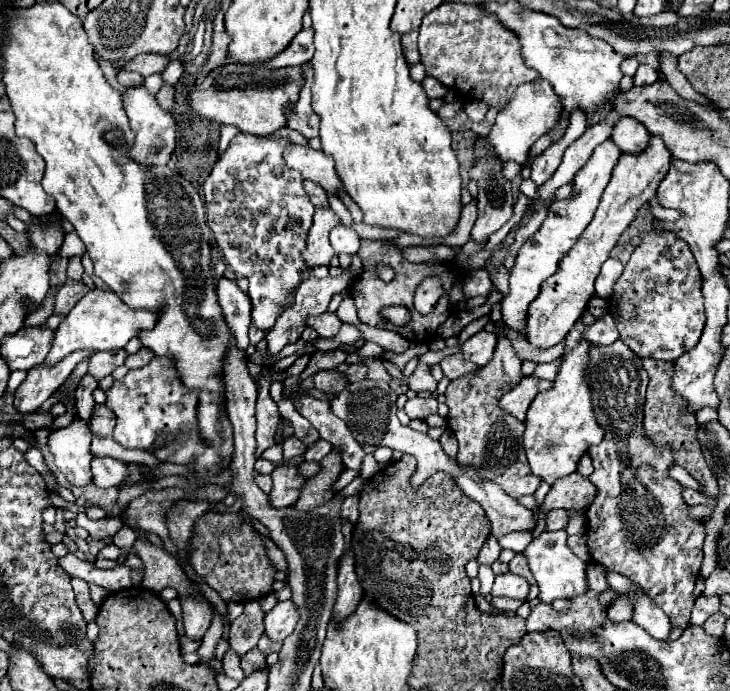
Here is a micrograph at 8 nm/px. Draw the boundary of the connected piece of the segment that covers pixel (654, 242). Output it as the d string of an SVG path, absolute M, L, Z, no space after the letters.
M644 232L640 246L634 248L622 276L614 284L614 294L608 298L610 314L616 320L620 340L628 344L632 352L636 352L640 358L650 356L668 362L696 346L706 322L700 280L700 270L696 268L696 260L692 260L692 252L688 244L684 244L684 240L680 240L674 232Z

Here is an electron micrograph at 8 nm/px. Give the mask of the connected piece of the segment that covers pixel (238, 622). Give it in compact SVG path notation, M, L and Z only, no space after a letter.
M258 600L246 602L244 612L230 624L228 644L232 652L236 652L238 656L244 656L248 650L252 650L258 644L260 636L264 634L262 618L264 618L264 612L260 602Z

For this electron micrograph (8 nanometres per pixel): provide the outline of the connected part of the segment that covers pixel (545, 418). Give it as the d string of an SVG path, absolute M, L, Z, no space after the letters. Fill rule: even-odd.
M578 320L576 326L566 336L566 348L562 354L562 364L552 386L540 392L528 408L526 414L526 430L522 448L528 456L528 464L536 476L544 482L554 484L558 478L568 476L576 470L580 456L594 444L600 444L604 438L604 428L596 424L596 412L592 404L592 392L586 382L588 368L588 352L592 344L584 340L584 330L588 326Z

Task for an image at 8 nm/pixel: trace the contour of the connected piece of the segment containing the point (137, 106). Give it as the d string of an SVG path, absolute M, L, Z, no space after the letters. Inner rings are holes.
M140 84L138 88L126 88L126 92L122 94L122 104L130 118L130 128L136 132L136 142L132 150L128 150L128 156L142 164L166 164L176 146L174 118L158 104L158 100L146 90L144 84Z

